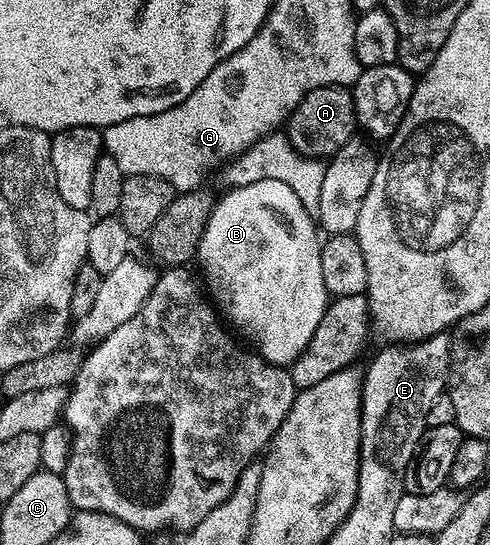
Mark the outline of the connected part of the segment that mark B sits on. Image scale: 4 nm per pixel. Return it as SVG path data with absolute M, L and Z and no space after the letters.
M263 178L254 184L231 187L231 189L224 193L228 194L223 195L221 193L212 206L212 211L206 220L206 226L200 236L200 243L196 246L194 258L197 263L200 261L200 270L204 273L204 278L202 277L203 285L210 295L211 301L214 303L215 309L227 319L230 326L230 321L232 321L233 327L231 326L231 329L241 339L248 338L249 343L247 342L247 345L255 353L275 366L291 367L292 362L298 360L298 356L302 354L306 348L306 344L310 342L310 336L314 334L314 328L318 328L318 320L322 320L322 316L330 301L330 295L326 288L326 280L322 278L322 256L320 255L322 238L320 234L319 236L316 235L316 232L318 233L317 219L314 217L313 211L308 210L306 204L302 204L302 200L298 200L294 188L282 184L282 180Z

